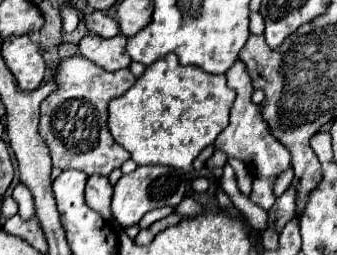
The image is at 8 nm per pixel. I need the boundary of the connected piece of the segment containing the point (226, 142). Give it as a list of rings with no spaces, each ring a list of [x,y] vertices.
[[[240,60],[226,72],[226,78],[228,78],[228,86],[236,90],[236,100],[230,110],[230,124],[218,134],[214,146],[224,150],[228,156],[240,158],[242,162],[246,162],[248,168],[252,168],[254,186],[252,186],[250,200],[254,204],[258,204],[260,208],[270,210],[276,202],[276,196],[272,192],[272,178],[290,168],[290,156],[288,156],[288,150],[284,150],[282,144],[274,136],[270,136],[268,124],[264,124],[264,118],[260,116],[260,108],[256,104],[252,104],[252,100],[250,100],[252,80]]]

